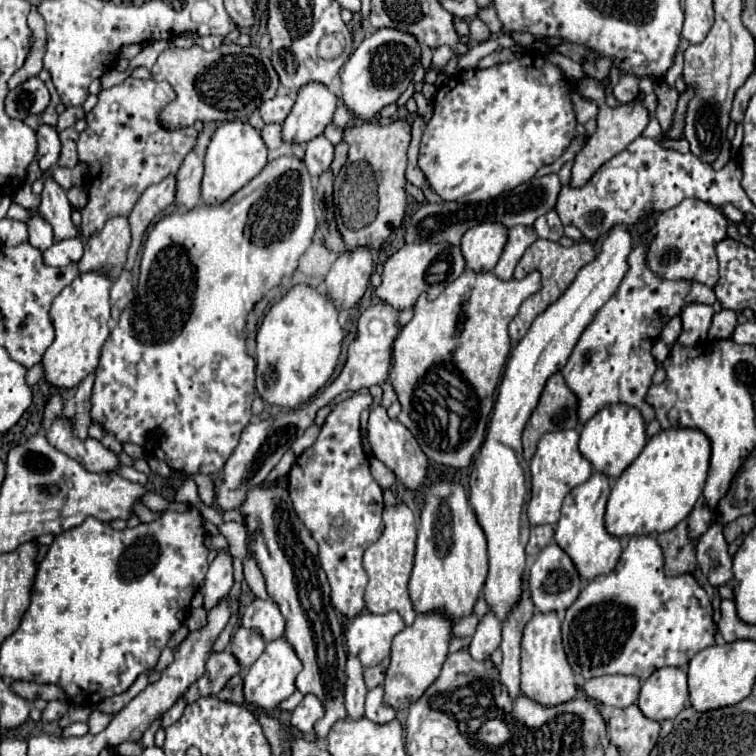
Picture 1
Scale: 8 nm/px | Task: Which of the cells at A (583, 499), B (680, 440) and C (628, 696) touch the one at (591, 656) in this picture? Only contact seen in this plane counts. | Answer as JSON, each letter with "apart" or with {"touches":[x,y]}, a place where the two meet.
{"A":{"touches":[609,571]},"B":{"touches":[642,535]},"C":{"touches":[614,674]}}

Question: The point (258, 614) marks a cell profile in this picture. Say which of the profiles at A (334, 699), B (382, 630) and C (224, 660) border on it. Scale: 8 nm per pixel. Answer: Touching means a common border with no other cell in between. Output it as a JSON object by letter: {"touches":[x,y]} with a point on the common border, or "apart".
{"A":{"touches":[281,613]},"B":"apart","C":"apart"}

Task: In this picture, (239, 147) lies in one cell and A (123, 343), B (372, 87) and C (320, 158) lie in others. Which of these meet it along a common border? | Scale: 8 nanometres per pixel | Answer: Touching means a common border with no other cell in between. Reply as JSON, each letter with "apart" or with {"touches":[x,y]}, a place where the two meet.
{"A":{"touches":[239,189]},"B":"apart","C":"apart"}

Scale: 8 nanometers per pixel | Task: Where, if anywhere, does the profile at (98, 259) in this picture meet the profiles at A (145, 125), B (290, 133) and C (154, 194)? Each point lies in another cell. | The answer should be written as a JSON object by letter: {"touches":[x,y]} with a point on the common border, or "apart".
{"A":{"touches":[105,224]},"B":"apart","C":{"touches":[130,242]}}

